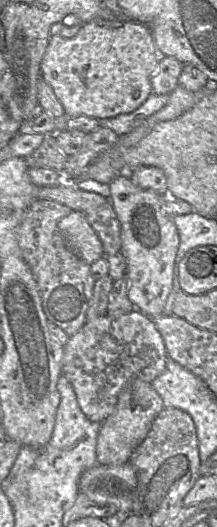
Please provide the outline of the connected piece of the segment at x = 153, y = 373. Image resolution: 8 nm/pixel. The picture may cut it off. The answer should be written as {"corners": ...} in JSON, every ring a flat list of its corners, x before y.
{"corners":[[137,309,121,316,105,314,85,322,63,348,62,376,71,383,82,412,97,423,103,423,113,413,120,392,130,380,139,378,152,383,164,372,168,358,153,319]]}

